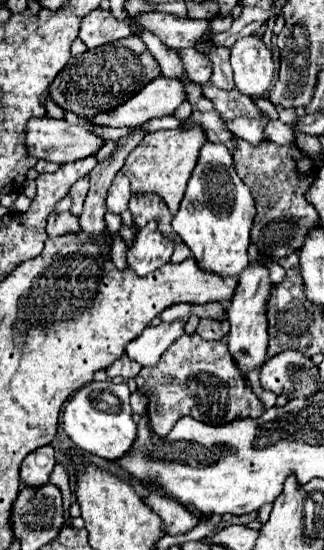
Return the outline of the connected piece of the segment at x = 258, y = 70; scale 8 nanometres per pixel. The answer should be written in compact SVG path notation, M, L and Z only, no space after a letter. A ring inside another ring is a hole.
M260 36L240 38L230 50L230 62L234 68L236 88L246 96L262 96L274 74L274 62L270 48L262 42Z

